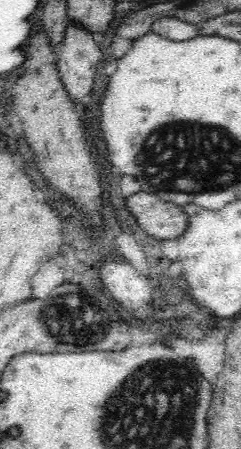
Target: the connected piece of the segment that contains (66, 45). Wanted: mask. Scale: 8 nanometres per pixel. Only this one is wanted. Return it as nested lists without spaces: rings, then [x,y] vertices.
[[[68,18],[64,38],[54,51],[68,96],[78,104],[82,103],[82,99],[89,95],[96,66],[102,60],[98,43],[94,41],[92,32]]]

